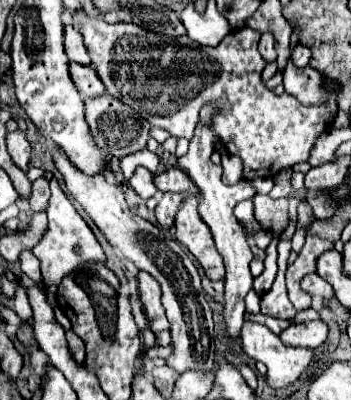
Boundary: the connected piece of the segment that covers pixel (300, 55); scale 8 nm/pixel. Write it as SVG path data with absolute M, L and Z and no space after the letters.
M295 46L293 48L293 56L291 56L291 62L295 66L307 66L311 60L311 50L307 46Z

